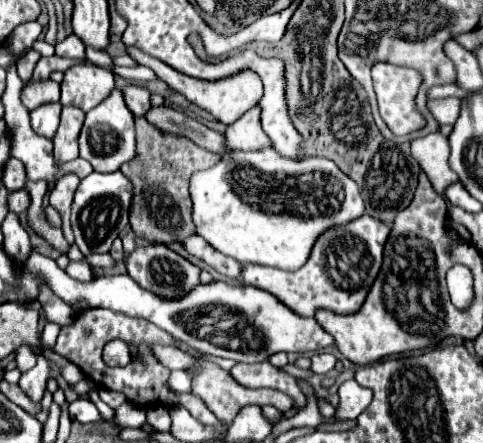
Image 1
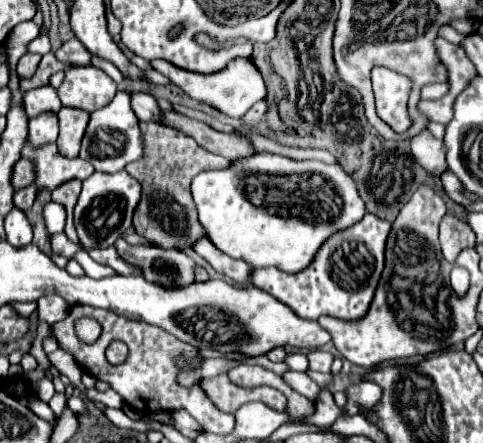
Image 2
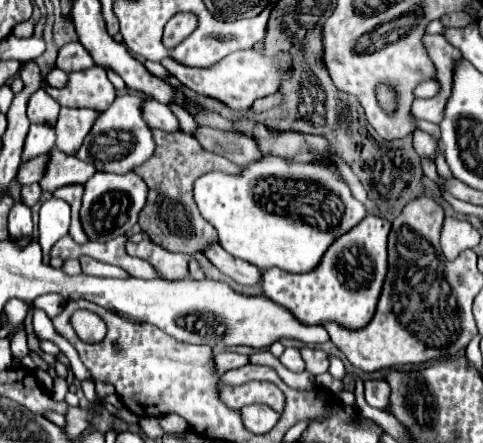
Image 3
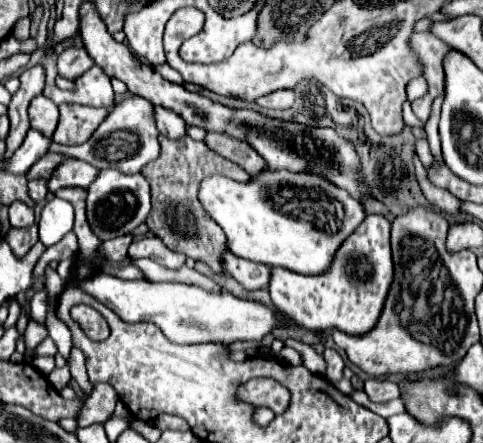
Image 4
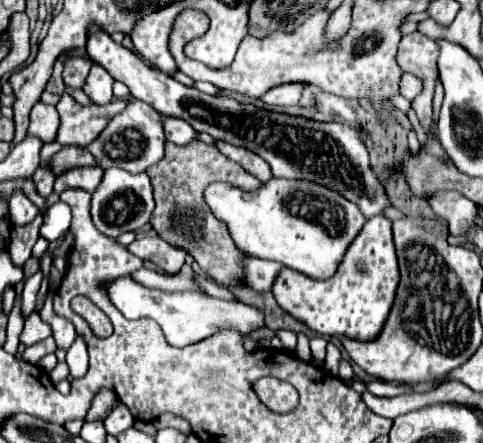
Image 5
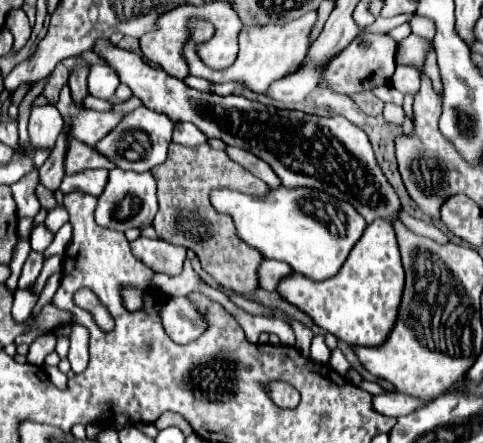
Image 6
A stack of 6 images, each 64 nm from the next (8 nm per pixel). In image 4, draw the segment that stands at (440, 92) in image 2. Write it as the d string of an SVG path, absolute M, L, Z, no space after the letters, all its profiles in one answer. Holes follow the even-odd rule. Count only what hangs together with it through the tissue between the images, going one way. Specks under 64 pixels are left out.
M412 80L408 84L408 100L416 100L428 92L428 82L426 80Z

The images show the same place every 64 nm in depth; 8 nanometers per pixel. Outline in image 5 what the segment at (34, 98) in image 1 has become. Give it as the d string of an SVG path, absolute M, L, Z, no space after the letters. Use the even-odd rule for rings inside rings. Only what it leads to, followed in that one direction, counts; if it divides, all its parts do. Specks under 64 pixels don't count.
M36 102L30 112L28 134L38 136L42 142L52 142L56 140L58 126L60 126L60 118L58 118L56 108L44 102Z

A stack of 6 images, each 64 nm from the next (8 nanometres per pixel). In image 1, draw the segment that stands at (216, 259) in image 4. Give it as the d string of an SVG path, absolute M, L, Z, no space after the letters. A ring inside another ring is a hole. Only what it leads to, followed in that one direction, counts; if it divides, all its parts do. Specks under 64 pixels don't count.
M136 118L136 156L132 158L132 162L120 166L120 172L124 172L124 176L128 176L128 180L132 180L132 186L134 186L130 226L136 232L136 236L146 238L146 240L156 242L156 244L182 242L184 238L192 236L194 234L194 224L192 224L192 200L190 200L190 194L188 194L188 180L196 170L206 170L212 164L216 164L218 160L220 160L220 154L198 148L188 138L162 134L156 126L152 126L144 118Z

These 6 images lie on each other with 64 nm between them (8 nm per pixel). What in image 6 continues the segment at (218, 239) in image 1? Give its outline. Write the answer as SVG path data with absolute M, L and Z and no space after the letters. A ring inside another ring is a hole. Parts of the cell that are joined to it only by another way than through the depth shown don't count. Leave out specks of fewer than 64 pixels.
M282 184L276 190L270 190L266 196L248 196L236 190L212 190L210 192L212 206L220 214L228 214L236 224L236 234L248 246L262 252L264 258L280 260L292 266L294 272L300 272L312 280L328 280L332 278L348 258L352 244L356 244L366 228L366 220L352 208L352 204L344 200L334 200L326 192L316 188L284 188Z

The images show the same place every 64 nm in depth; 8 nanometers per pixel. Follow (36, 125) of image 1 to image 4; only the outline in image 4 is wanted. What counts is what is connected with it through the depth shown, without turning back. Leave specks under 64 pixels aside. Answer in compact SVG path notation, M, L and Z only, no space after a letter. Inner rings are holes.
M30 128L26 140L22 142L22 146L14 152L14 156L10 158L10 162L6 164L6 170L10 174L26 174L28 168L48 152L52 144L52 138L44 136L42 132L36 132L34 128Z

